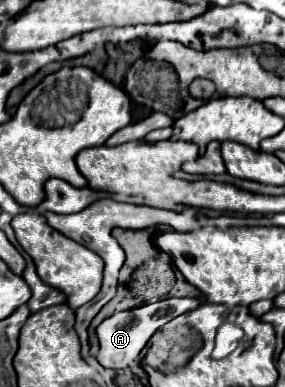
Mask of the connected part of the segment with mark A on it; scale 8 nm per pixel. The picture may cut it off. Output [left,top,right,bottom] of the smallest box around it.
[96,297,200,369]

